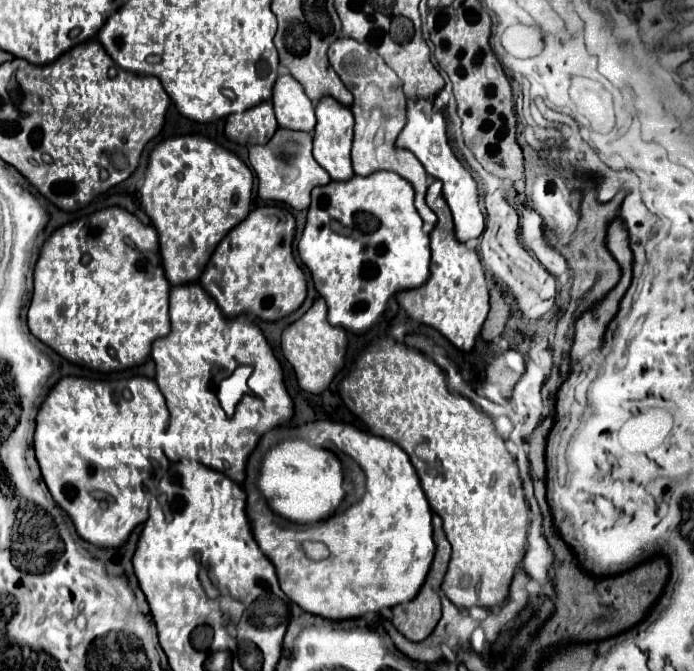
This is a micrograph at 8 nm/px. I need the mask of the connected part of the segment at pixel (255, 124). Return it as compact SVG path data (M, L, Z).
M261 102L255 108L249 108L237 116L229 116L225 124L225 136L237 144L267 144L277 130L277 120L273 106Z

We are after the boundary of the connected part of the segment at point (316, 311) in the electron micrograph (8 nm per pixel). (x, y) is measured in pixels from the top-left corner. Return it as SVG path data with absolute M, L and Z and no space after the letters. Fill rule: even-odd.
M317 298L315 304L295 324L285 328L281 336L281 348L297 374L299 386L309 394L323 394L337 376L337 372L345 366L347 334L345 330L337 330L337 326L329 326L327 306L323 298Z

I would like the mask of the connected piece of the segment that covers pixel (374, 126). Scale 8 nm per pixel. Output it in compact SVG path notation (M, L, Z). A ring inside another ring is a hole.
M339 38L329 46L327 52L329 64L339 74L339 78L345 82L345 86L353 92L353 106L351 112L355 116L355 128L353 128L353 170L359 176L369 176L377 170L395 172L415 188L415 208L419 216L423 218L423 230L429 234L437 222L435 212L425 204L425 192L429 188L429 176L425 170L421 170L421 162L413 158L413 154L405 154L405 150L393 150L393 142L397 134L403 130L407 122L407 98L401 88L401 80L385 62L379 58L379 54L373 54L367 46L353 42L351 38Z

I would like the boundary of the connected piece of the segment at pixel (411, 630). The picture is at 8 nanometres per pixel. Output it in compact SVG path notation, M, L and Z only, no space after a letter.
M433 514L433 540L437 542L437 554L435 554L435 560L433 560L433 566L429 570L429 578L425 580L425 586L421 588L421 592L417 594L417 598L409 604L401 604L401 606L395 606L393 608L393 626L411 642L423 642L437 626L439 618L441 618L441 598L439 598L439 588L441 588L441 582L443 582L443 576L447 572L447 564L449 564L449 558L451 558L451 544L447 542L445 538L445 532L443 532L443 522L437 514Z

